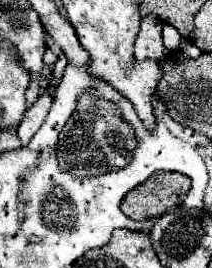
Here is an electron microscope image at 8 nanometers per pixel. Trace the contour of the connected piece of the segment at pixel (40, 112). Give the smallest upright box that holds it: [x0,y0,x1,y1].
[18,76,52,146]

